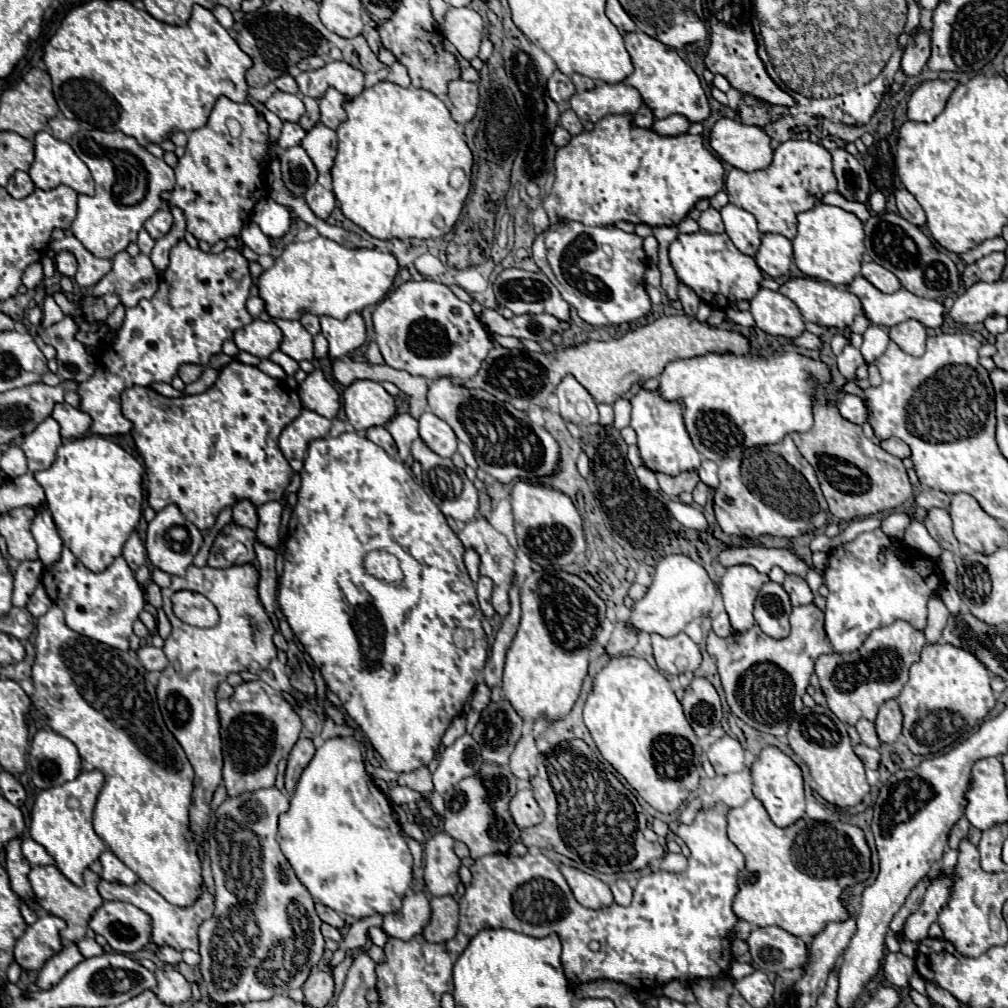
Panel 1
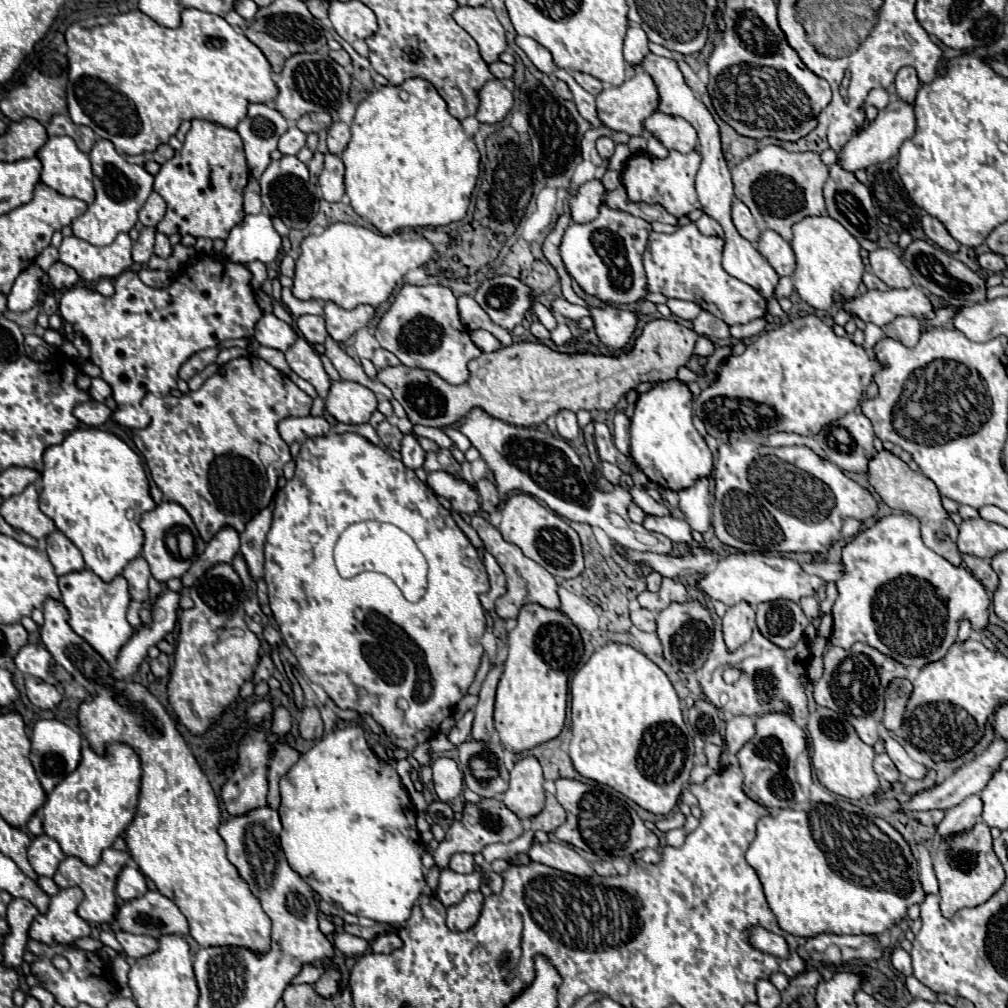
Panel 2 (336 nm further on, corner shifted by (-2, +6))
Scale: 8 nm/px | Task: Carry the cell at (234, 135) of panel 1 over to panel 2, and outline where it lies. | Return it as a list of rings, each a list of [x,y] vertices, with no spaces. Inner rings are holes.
[[[194,120],[186,134],[182,150],[162,164],[154,180],[154,190],[166,200],[166,216],[158,224],[158,232],[190,234],[194,238],[222,238],[226,240],[230,228],[242,220],[242,192],[248,184],[250,170],[246,164],[242,138],[236,130],[208,122]]]

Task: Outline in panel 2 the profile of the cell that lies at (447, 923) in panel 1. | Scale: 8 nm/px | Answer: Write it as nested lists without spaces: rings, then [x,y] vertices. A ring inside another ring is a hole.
[[[466,892],[466,896],[458,904],[448,908],[446,926],[450,930],[462,930],[462,932],[472,928],[480,916],[482,902],[484,902],[482,892]]]

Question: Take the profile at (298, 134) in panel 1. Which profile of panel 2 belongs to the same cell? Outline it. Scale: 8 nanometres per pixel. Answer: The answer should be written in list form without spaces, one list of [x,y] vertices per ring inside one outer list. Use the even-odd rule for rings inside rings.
[[[290,126],[288,132],[284,132],[280,136],[280,142],[278,142],[278,150],[282,154],[298,154],[298,150],[306,144],[306,134],[300,132],[296,126]]]

